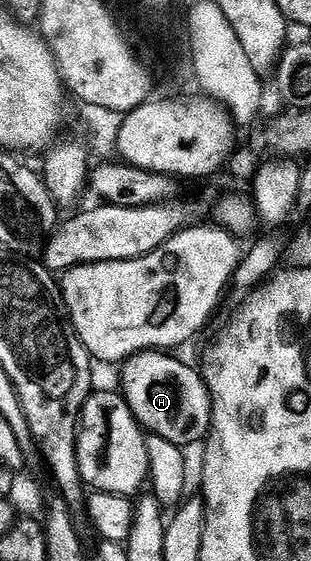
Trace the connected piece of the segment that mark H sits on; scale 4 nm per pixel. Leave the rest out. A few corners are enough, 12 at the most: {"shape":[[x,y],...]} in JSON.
{"shape":[[175,354],[122,364],[145,432],[188,449],[212,424],[212,394]]}

